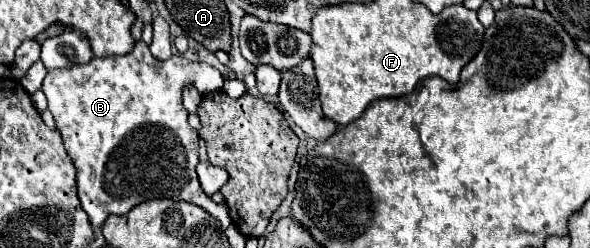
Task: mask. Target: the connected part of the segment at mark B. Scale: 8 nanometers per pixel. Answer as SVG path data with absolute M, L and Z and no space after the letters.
M137 40L133 52L123 56L93 58L85 66L73 66L65 70L51 70L43 80L43 92L49 100L49 110L55 116L57 130L63 136L69 158L77 170L77 192L83 210L87 212L91 226L97 228L109 214L127 214L133 206L153 198L185 200L201 206L215 216L223 228L231 224L225 204L215 204L199 186L195 166L199 162L199 134L187 122L187 110L183 108L183 90L193 86L201 96L219 92L223 88L223 76L217 68L201 62L187 60L181 54L173 54L169 60L157 60L151 56L147 44Z

